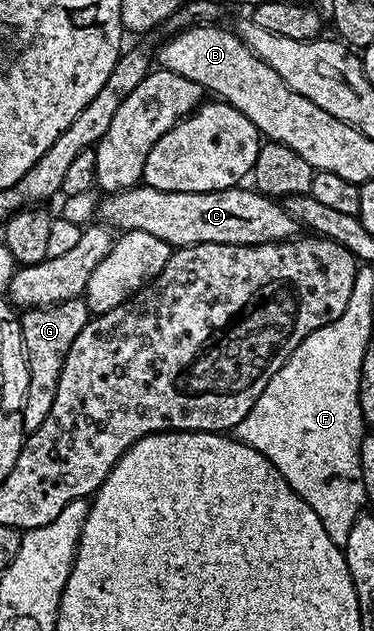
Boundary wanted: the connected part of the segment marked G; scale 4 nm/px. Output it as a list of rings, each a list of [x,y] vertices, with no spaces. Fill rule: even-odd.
[[[83,298],[62,301],[49,307],[29,307],[19,312],[21,340],[24,342],[24,356],[30,373],[30,385],[26,385],[26,401],[18,412],[25,432],[31,433],[38,429],[38,425],[42,425],[42,421],[46,421],[46,413],[50,413],[50,405],[54,405],[54,397],[58,393],[58,377],[62,377],[66,353],[70,353],[74,337],[82,333],[89,318],[88,304]]]

